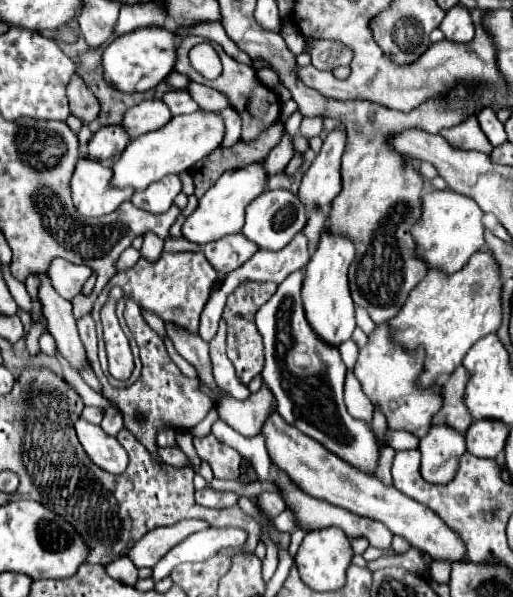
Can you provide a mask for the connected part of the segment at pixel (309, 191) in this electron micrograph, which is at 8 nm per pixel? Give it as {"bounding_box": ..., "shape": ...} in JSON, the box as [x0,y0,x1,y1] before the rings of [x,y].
{"bounding_box":[298,129,346,209],"shape":[[[338,129],[330,131],[314,163],[304,173],[298,197],[308,209],[316,205],[324,207],[340,193],[340,157],[344,153],[344,145],[346,133]]]}

